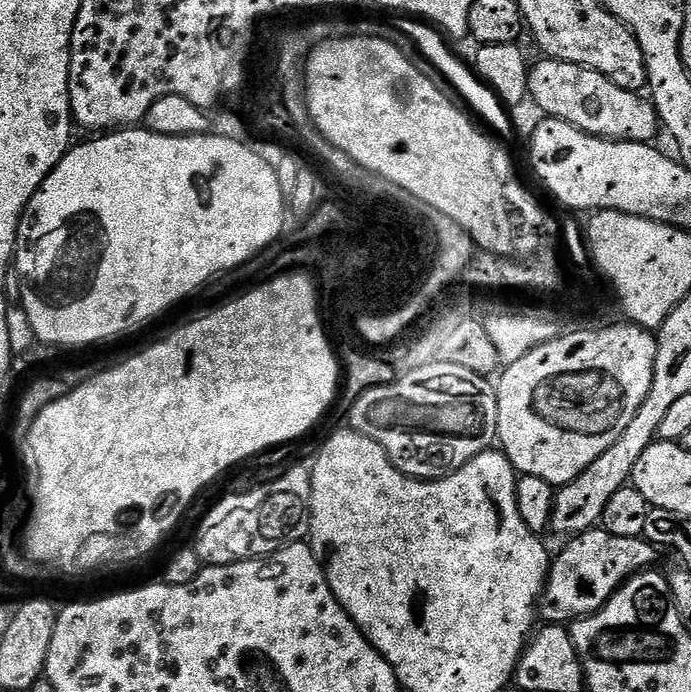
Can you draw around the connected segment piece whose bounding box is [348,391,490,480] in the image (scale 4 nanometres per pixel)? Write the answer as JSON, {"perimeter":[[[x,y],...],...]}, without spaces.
{"perimeter":[[[368,391],[348,410],[349,427],[378,442],[389,462],[404,476],[418,480],[439,480],[456,472],[487,449],[490,440],[483,432],[476,432],[476,436],[468,436],[468,432],[464,432],[464,436],[460,436],[460,432],[452,432],[452,416],[448,416],[448,428],[440,428],[440,424],[424,424],[420,416],[412,416],[412,420],[408,420],[408,416],[404,416],[404,404],[408,404],[404,396],[396,396],[396,400],[388,400],[388,396],[372,400],[372,393]]]}

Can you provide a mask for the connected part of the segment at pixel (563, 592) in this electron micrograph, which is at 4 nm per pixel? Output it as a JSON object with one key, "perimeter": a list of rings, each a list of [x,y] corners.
{"perimeter":[[[599,526],[590,528],[587,532],[580,533],[579,536],[571,537],[565,544],[568,545],[557,556],[555,553],[551,561],[544,591],[538,601],[538,616],[539,619],[540,616],[544,619],[545,625],[568,626],[577,618],[593,616],[631,576],[635,576],[641,570],[651,569],[658,555],[657,549],[641,537],[618,538]]]}

